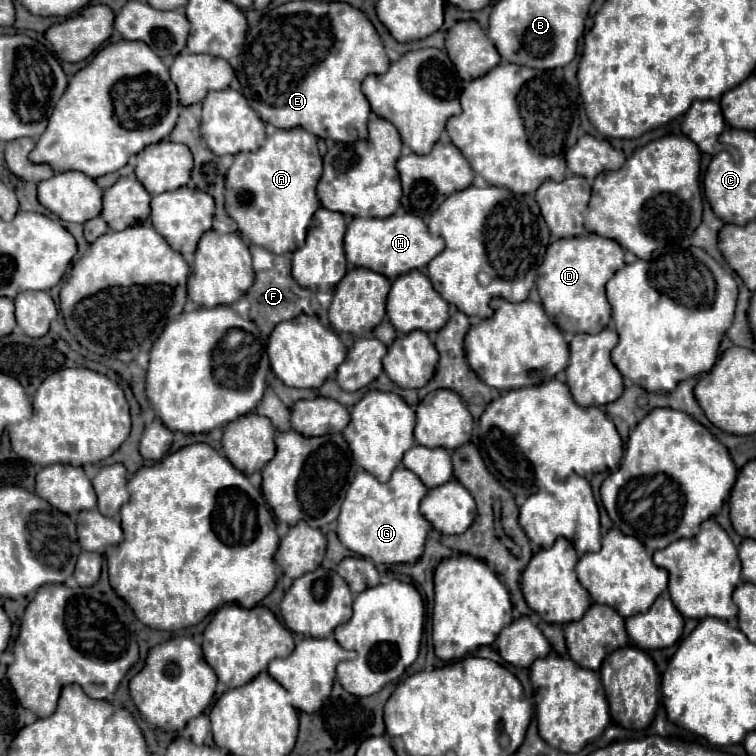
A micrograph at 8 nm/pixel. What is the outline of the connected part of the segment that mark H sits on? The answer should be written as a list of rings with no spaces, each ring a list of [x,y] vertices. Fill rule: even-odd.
[[[403,214],[403,216],[389,216],[385,220],[353,218],[351,224],[347,226],[343,246],[345,246],[347,262],[351,262],[353,266],[369,268],[393,280],[399,274],[427,266],[429,260],[433,260],[433,256],[437,256],[445,248],[445,240],[431,236],[425,222],[419,216]]]

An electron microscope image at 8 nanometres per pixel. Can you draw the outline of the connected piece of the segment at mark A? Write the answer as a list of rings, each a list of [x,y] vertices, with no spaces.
[[[289,128],[289,130],[277,130],[275,134],[271,134],[267,138],[267,142],[257,150],[257,152],[239,152],[235,154],[235,160],[231,164],[231,168],[227,170],[227,176],[225,176],[225,212],[237,222],[239,226],[239,234],[243,238],[249,240],[249,244],[255,244],[255,246],[263,246],[267,248],[269,252],[273,254],[287,254],[287,252],[293,252],[297,248],[300,248],[305,244],[307,232],[311,226],[315,226],[316,222],[313,218],[315,210],[321,206],[319,198],[317,198],[317,192],[315,192],[315,186],[319,182],[323,171],[322,156],[319,153],[317,145],[317,137],[313,134],[309,134],[307,130],[303,128]]]

